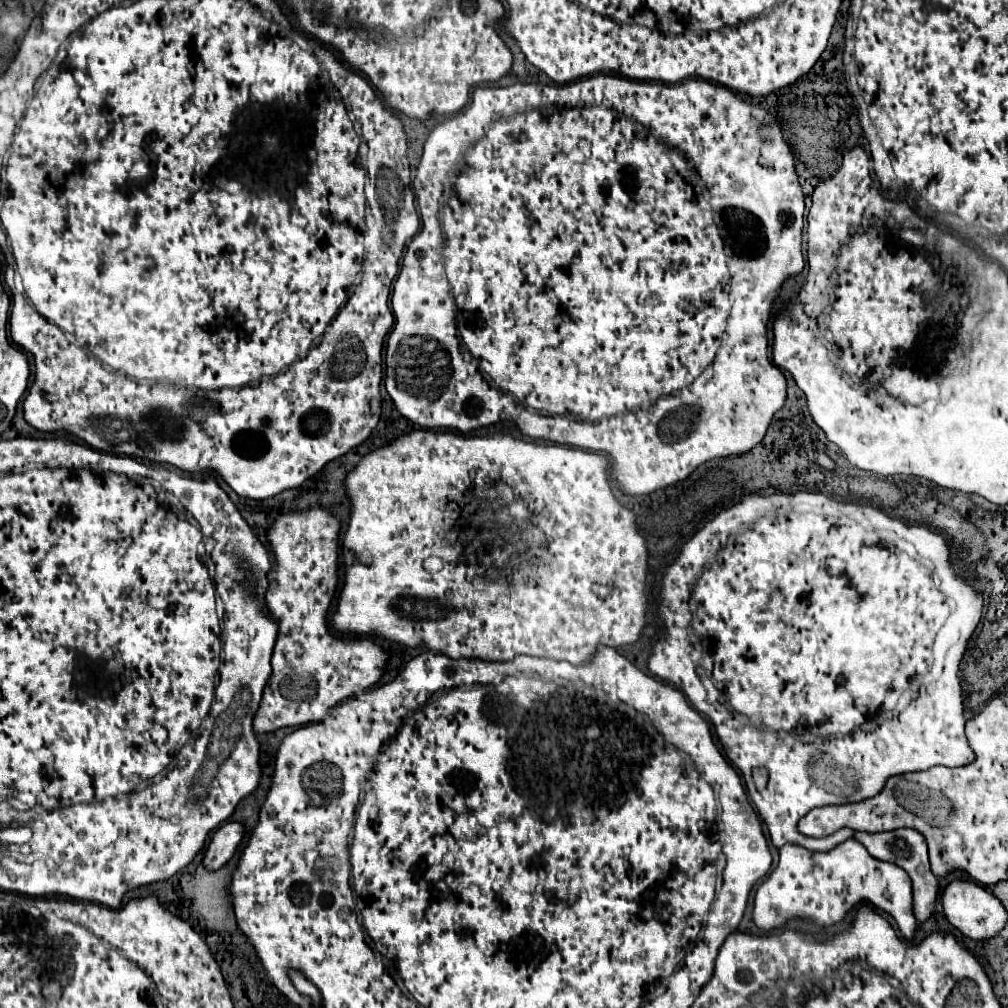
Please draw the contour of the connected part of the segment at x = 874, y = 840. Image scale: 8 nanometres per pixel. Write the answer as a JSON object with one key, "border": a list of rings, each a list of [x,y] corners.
{"border":[[[901,828],[901,830],[893,830],[893,832],[879,832],[879,834],[869,834],[869,832],[855,832],[855,840],[861,842],[869,854],[877,860],[885,860],[885,862],[893,862],[897,866],[901,866],[913,880],[913,902],[915,902],[915,918],[919,922],[925,922],[927,918],[933,916],[935,912],[935,902],[937,902],[937,894],[939,894],[939,878],[933,876],[931,868],[929,868],[929,858],[927,858],[927,844],[925,838],[921,834],[917,834],[915,830],[909,828]]]}

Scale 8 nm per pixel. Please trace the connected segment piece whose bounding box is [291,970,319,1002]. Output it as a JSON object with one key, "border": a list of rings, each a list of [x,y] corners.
{"border":[[[293,970],[291,980],[293,980],[295,988],[297,988],[301,994],[309,994],[309,996],[311,996],[315,1002],[319,1000],[319,990],[317,990],[317,988],[313,988],[313,984],[311,984],[309,980],[305,980],[305,976],[301,976],[299,972],[295,972],[295,970]]]}

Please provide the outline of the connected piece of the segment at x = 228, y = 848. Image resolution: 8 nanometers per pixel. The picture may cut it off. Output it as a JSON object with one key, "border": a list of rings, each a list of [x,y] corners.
{"border":[[[227,822],[223,824],[211,838],[211,842],[205,848],[203,854],[203,866],[207,870],[221,868],[235,852],[243,838],[243,824],[239,822]]]}

